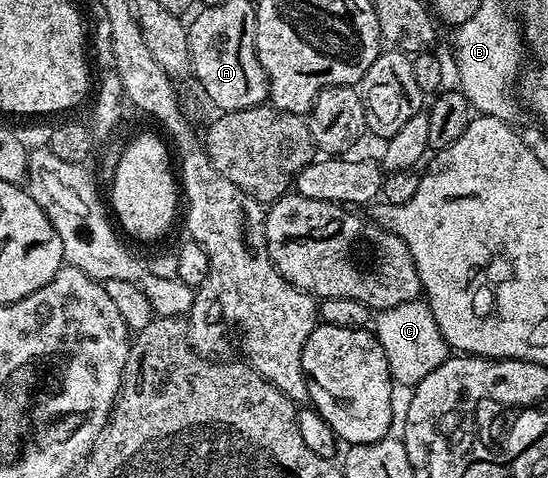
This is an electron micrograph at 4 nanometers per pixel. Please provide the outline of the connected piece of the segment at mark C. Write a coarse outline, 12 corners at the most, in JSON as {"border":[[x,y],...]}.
{"border":[[425,301],[377,312],[390,378],[413,389],[451,358]]}

